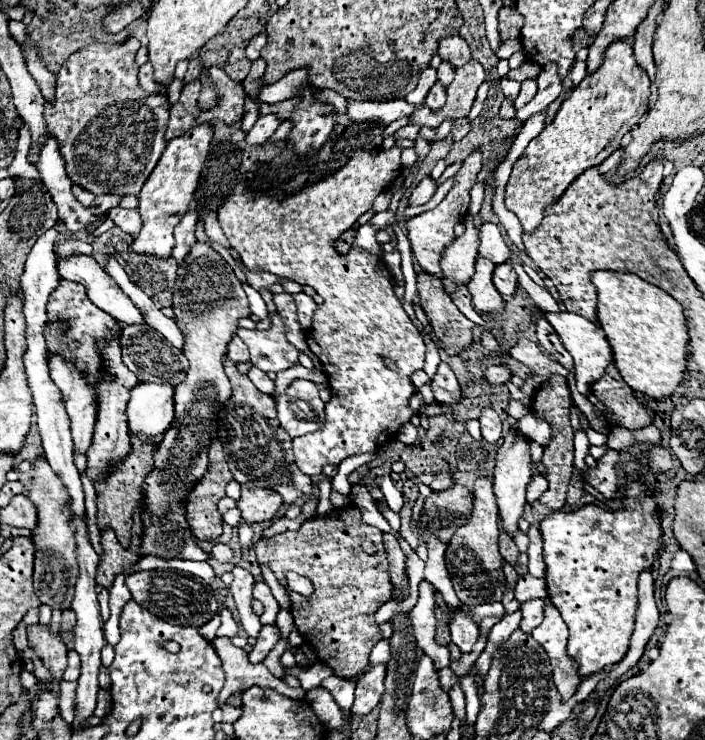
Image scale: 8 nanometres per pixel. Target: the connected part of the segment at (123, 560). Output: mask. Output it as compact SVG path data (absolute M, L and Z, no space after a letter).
M104 527L100 531L100 545L102 545L104 553L100 555L96 581L110 589L110 585L114 581L114 575L124 571L124 569L130 569L130 565L134 565L140 557L136 553L126 551L124 547L120 547L120 543L118 543L118 539L112 533L110 527Z

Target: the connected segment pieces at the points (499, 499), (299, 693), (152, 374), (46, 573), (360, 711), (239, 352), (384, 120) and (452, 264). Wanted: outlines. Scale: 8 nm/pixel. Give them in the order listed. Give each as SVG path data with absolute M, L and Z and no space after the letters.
M516 427L510 429L510 433L506 435L504 443L498 449L496 455L496 467L494 467L494 495L496 495L496 503L500 509L500 523L504 527L504 531L514 537L514 533L518 531L518 519L524 513L524 505L526 505L526 485L532 479L532 471L530 471L530 449L528 449L528 437L524 437L520 431L516 431Z
M216 637L212 641L212 645L216 647L222 663L224 663L224 671L228 673L228 683L224 685L224 691L220 693L220 705L226 703L228 695L236 693L236 691L246 691L252 685L260 685L260 687L272 687L274 691L278 691L280 695L292 697L292 699L304 699L304 689L290 689L282 679L274 677L264 663L250 663L248 653L240 647L234 647L230 639L224 637Z
M124 325L120 335L122 361L130 371L136 373L138 381L144 383L162 383L162 385L178 385L186 377L186 355L176 351L168 339L162 339L160 333L148 325Z
M40 457L34 463L34 473L28 489L28 497L38 507L40 527L32 531L32 539L36 543L36 559L34 559L34 591L42 603L52 609L68 609L72 605L72 587L76 583L76 543L72 539L72 529L68 527L68 493L64 485L56 477L56 473L48 467L46 459Z
M376 665L358 681L356 701L350 709L352 715L360 715L360 717L368 715L380 703L380 697L384 693L384 675L386 675L386 667Z
M238 335L232 337L232 341L230 341L230 345L228 345L226 357L228 357L232 363L246 363L246 361L250 361L248 347L244 345L244 341L242 341Z
M404 99L394 101L350 101L348 103L348 117L352 121L370 121L380 125L390 125L392 121L406 117L416 107L406 103Z
M466 215L464 219L466 233L462 237L456 237L450 245L444 247L442 251L442 285L448 295L456 293L462 285L466 285L472 275L474 275L474 265L476 265L476 235L478 235L478 223L474 217Z

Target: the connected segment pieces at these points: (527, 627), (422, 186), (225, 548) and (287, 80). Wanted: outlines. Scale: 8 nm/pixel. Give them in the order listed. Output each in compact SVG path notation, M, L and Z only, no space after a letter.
M544 597L544 599L528 599L526 603L522 603L520 605L520 611L522 611L522 623L520 623L520 627L524 629L524 631L532 631L534 627L538 627L540 623L542 623L542 619L544 619L544 607L548 605L548 599Z
M424 177L414 189L412 189L412 195L408 197L408 205L414 207L414 205L424 205L436 191L436 181L430 179L430 177Z
M216 543L214 549L212 549L212 553L210 553L210 557L212 557L214 561L226 563L226 561L232 559L232 549L230 549L230 545L226 545L226 543Z
M302 69L290 71L276 83L264 85L258 101L264 101L264 103L284 101L288 95L292 95L292 87L296 87L296 83L304 83L304 81L306 81L306 71L302 71Z

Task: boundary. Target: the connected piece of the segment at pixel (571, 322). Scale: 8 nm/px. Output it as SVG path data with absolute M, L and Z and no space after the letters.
M558 311L558 313L544 313L548 323L554 327L554 331L560 335L566 351L572 355L574 359L574 373L576 373L576 385L578 385L578 391L582 391L582 395L588 395L590 393L590 387L594 381L598 381L604 373L606 373L606 367L610 365L610 355L612 355L612 349L606 341L604 335L600 335L600 329L576 315L576 313L568 313L568 311Z

